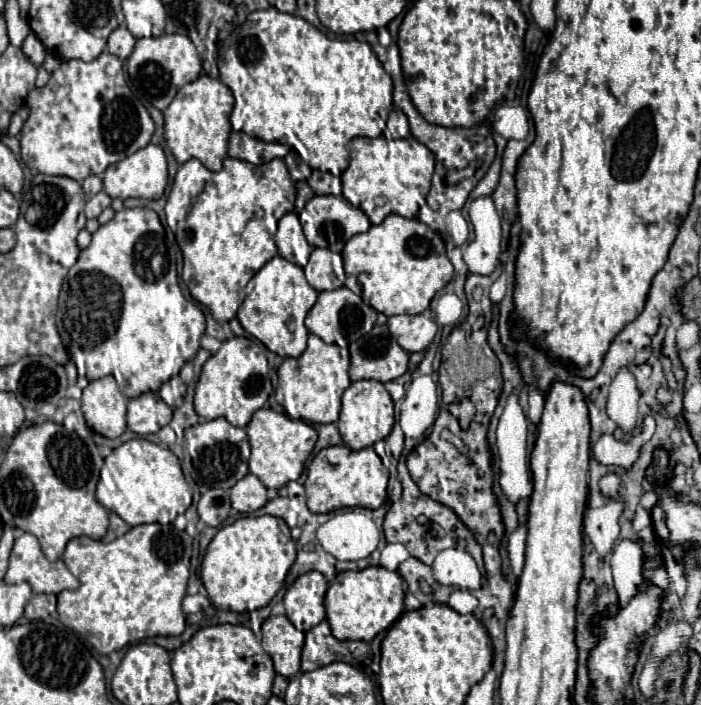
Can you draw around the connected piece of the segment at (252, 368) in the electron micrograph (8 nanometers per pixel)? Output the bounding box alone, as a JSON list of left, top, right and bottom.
[194,337,272,427]

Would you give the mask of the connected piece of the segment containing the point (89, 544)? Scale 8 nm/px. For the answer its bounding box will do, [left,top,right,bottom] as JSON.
[58,523,192,655]

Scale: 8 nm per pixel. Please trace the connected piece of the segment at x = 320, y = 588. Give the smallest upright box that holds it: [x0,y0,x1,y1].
[284,571,328,631]

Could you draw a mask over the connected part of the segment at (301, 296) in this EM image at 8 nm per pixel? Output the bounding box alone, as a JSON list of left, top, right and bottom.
[238,257,318,359]

